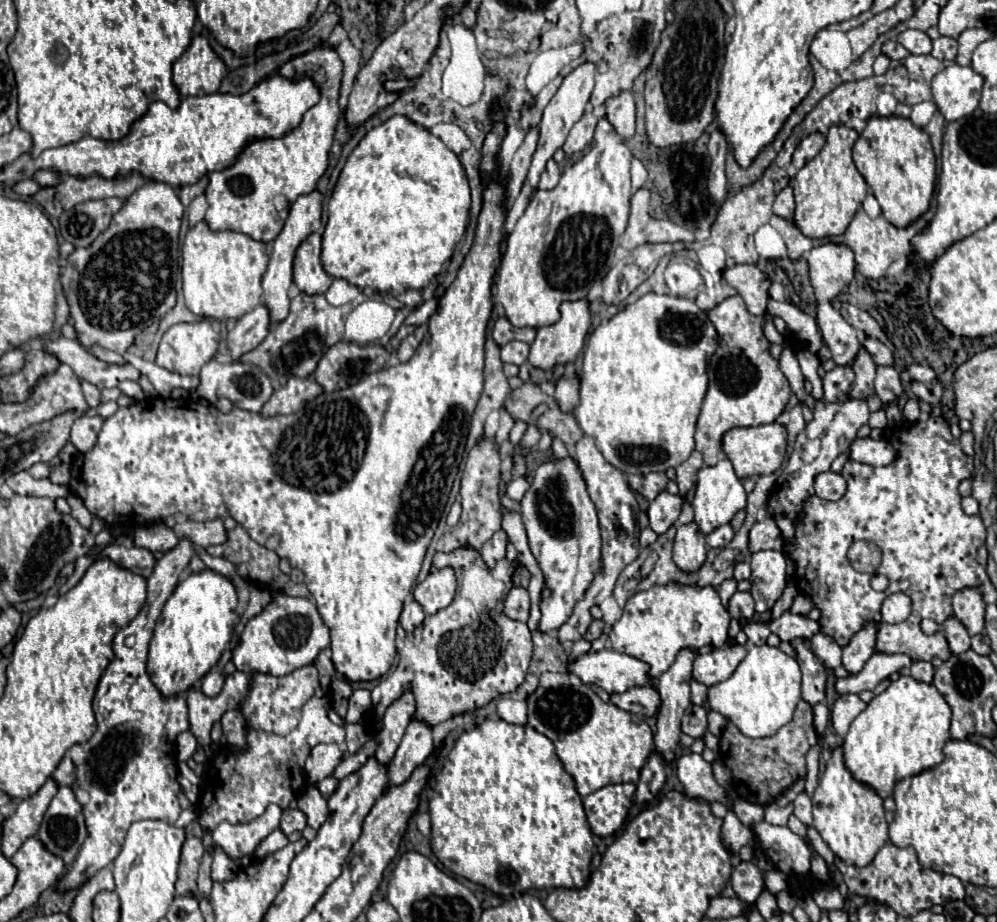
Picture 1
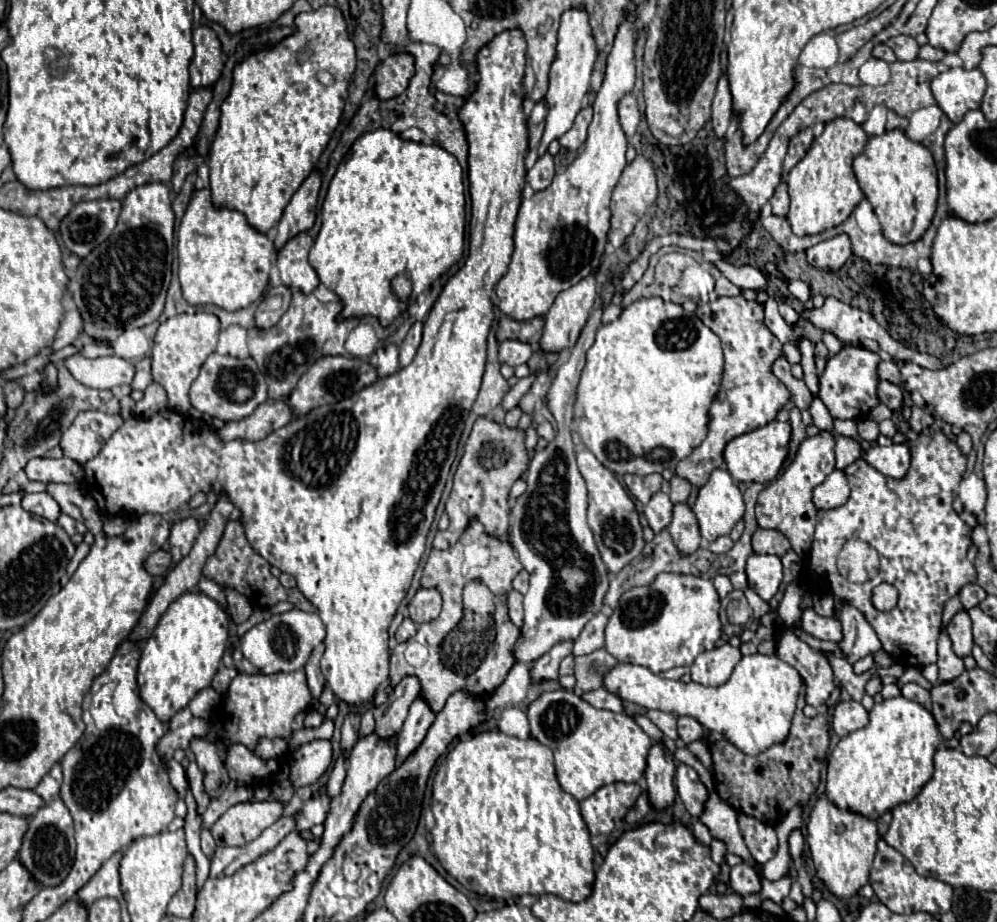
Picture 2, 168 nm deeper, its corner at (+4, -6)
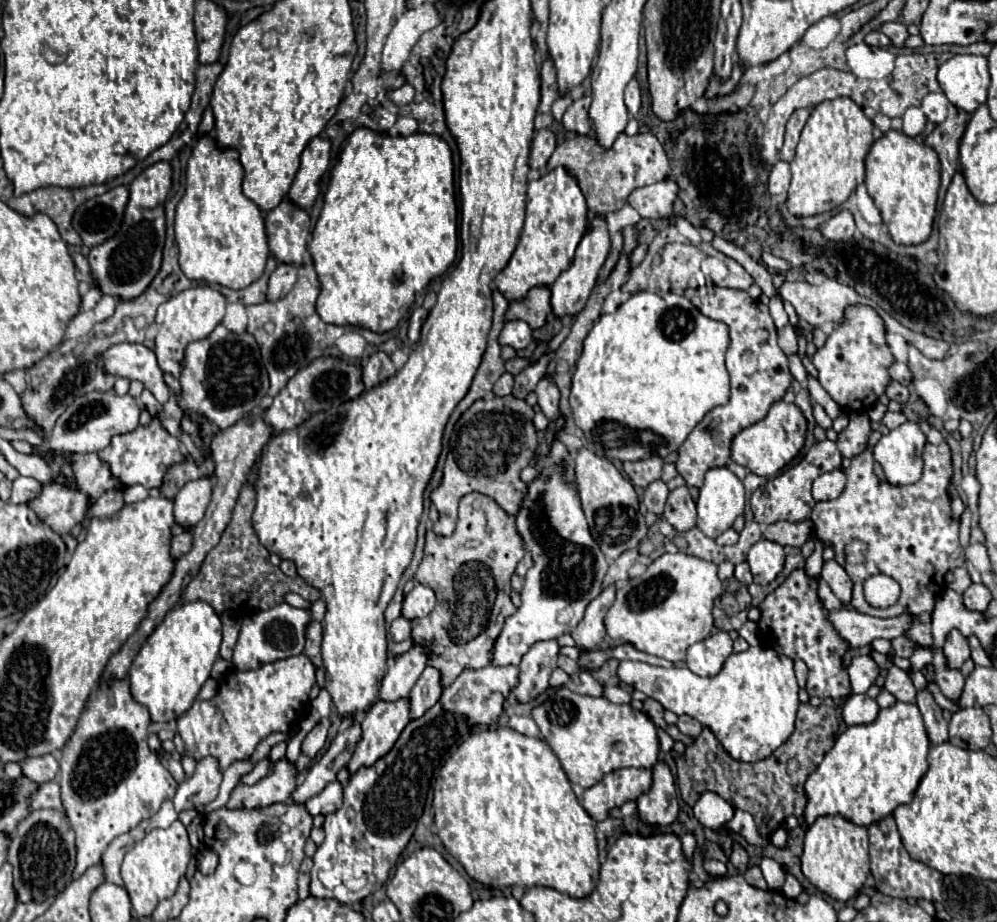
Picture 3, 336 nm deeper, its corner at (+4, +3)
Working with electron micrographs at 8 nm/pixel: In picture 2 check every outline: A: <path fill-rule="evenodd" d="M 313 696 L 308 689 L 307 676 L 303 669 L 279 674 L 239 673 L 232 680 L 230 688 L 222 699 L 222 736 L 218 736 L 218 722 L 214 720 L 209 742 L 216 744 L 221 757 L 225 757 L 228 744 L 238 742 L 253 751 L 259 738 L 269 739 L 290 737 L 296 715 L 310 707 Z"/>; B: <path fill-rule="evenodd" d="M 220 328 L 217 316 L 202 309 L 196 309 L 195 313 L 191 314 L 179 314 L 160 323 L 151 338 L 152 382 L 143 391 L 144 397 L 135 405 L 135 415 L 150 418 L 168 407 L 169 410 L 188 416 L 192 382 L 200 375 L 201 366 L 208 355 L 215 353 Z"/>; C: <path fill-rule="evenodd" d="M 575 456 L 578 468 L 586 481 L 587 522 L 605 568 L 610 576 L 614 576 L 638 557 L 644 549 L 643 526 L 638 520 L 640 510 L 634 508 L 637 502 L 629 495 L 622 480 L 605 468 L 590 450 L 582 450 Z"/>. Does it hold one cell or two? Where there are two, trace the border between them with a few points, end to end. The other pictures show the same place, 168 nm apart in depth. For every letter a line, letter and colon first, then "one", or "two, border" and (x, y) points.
A: one
B: two, border (152, 379), (157, 381), (164, 389), (167, 395), (168, 406)
C: one

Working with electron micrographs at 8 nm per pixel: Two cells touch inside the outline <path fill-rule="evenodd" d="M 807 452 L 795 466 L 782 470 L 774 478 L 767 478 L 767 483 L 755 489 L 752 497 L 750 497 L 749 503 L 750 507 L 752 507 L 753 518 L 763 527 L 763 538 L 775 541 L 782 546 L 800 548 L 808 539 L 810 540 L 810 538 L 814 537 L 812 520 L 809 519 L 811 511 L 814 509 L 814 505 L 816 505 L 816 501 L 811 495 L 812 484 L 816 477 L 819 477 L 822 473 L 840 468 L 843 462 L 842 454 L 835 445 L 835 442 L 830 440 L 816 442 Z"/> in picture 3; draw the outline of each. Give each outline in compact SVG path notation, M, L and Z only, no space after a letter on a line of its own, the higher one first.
M830 440L816 442L807 452L795 466L782 470L774 478L767 478L767 483L758 487L752 493L749 503L750 507L752 507L753 518L762 527L776 523L776 521L797 523L797 521L810 518L811 511L816 505L816 501L811 495L813 482L822 473L840 468L843 462L842 454L835 442Z
M804 519L803 521L797 521L797 523L791 521L776 521L768 526L763 527L763 538L769 541L775 541L782 546L802 547L808 539L814 537L814 530L812 520Z

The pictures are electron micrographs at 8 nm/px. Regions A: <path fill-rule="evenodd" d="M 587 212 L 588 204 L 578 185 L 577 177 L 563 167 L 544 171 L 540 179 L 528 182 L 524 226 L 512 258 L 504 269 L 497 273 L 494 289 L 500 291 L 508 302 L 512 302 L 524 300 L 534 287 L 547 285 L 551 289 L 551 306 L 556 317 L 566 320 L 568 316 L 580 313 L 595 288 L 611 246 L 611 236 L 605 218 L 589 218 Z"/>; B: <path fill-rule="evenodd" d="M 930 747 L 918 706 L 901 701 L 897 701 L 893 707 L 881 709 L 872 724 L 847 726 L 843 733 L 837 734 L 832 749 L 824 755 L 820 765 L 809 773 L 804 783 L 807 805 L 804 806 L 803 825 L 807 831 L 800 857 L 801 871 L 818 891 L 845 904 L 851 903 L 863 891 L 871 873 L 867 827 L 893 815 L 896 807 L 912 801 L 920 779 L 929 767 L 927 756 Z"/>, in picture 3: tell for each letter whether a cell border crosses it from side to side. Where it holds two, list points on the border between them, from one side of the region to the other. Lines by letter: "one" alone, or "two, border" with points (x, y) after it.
A: two, border (589, 218), (586, 230), (575, 247), (570, 264), (550, 286)
B: two, border (807, 828), (825, 814), (841, 816), (866, 828)

